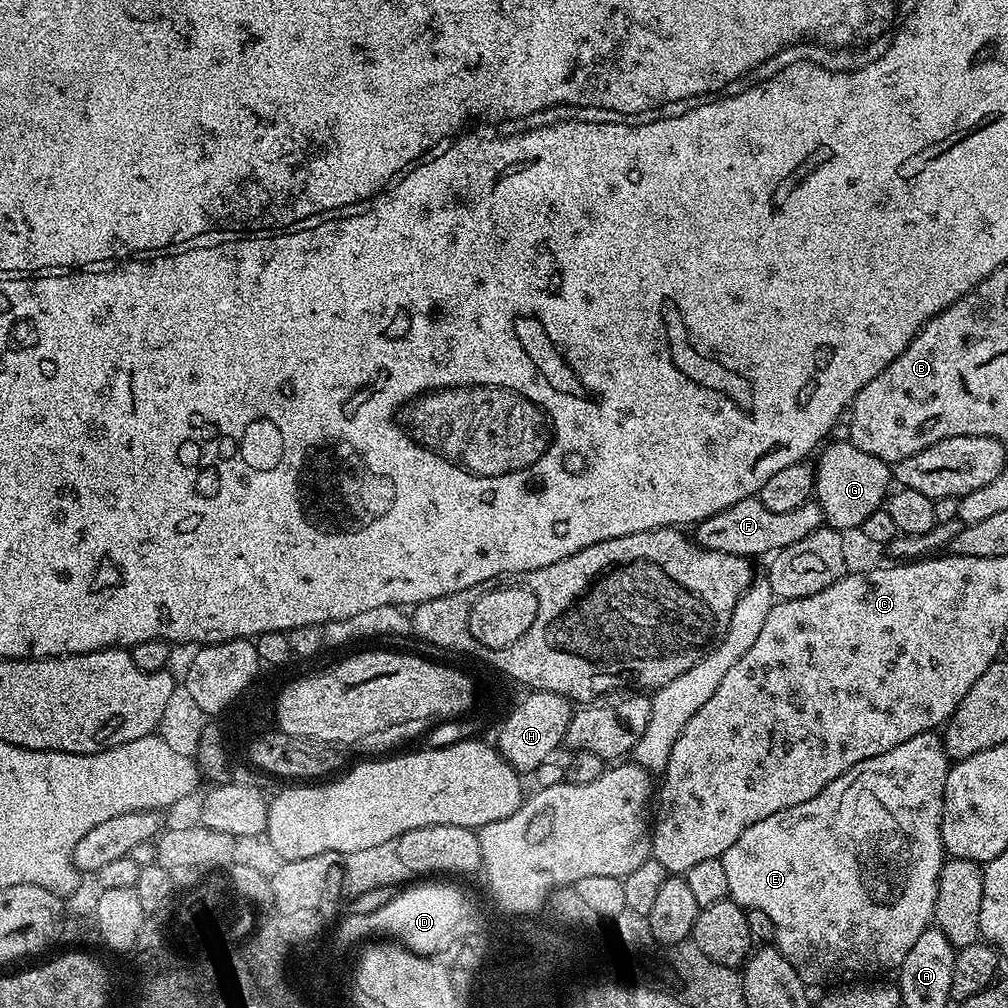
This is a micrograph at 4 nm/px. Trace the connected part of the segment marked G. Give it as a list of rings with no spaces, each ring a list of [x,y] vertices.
[[[841,438],[837,444],[832,443],[825,443],[814,460],[814,498],[822,506],[827,527],[859,530],[862,522],[866,522],[874,510],[885,507],[894,484],[894,472],[885,460],[874,458],[874,454],[866,454],[866,450],[858,450],[858,446],[847,439]]]

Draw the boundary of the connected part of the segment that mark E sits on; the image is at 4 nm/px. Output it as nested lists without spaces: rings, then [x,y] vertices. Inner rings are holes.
[[[935,731],[914,734],[902,746],[894,746],[894,750],[886,750],[886,754],[874,754],[874,758],[866,758],[846,774],[834,778],[826,787],[814,794],[810,802],[798,802],[798,806],[790,806],[786,810],[778,810],[778,814],[770,814],[770,818],[762,818],[762,822],[754,822],[750,830],[730,846],[720,857],[722,867],[726,869],[726,886],[728,895],[739,908],[745,910],[753,908],[762,910],[774,921],[776,938],[774,944],[790,962],[790,966],[797,971],[798,978],[804,985],[828,984],[840,982],[843,976],[848,978],[872,978],[875,972],[888,972],[899,969],[902,958],[914,942],[918,942],[920,935],[930,927],[936,915],[936,899],[940,885],[940,871],[944,868],[946,853],[942,842],[942,802],[944,801],[944,787],[950,761],[944,753],[943,739]]]

